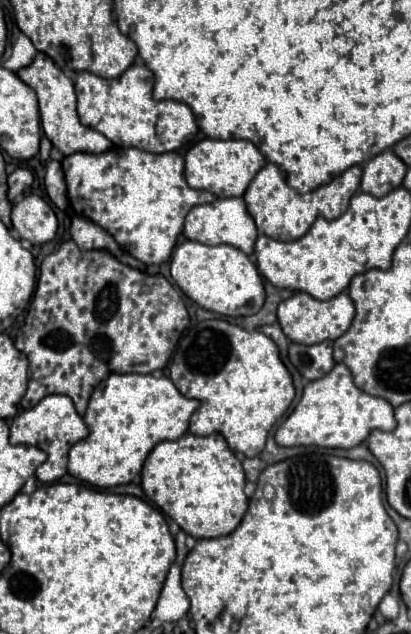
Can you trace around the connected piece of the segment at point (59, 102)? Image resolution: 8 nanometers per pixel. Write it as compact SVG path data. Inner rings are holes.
M37 53L35 59L17 71L19 79L25 81L31 89L35 89L37 97L39 97L39 114L41 119L41 127L47 139L63 153L63 155L71 155L71 153L103 153L107 149L111 149L111 141L107 143L107 137L101 135L99 131L81 125L77 111L75 111L75 89L73 89L73 81L69 77L65 77L65 73L43 53Z

